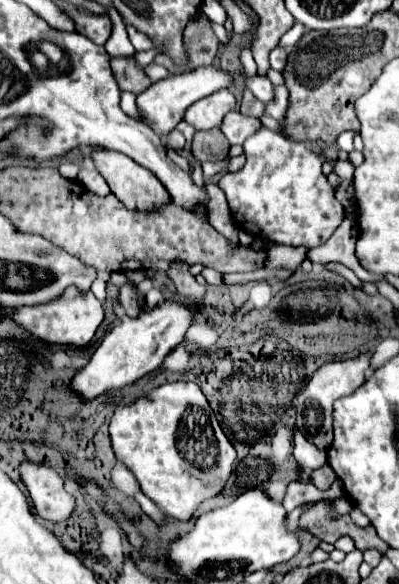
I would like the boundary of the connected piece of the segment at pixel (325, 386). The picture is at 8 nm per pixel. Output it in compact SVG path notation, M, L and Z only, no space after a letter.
M359 355L355 359L347 359L347 361L329 361L325 365L321 365L315 375L309 379L309 383L305 385L305 389L297 395L295 399L295 409L297 409L297 429L303 433L303 437L313 443L317 449L327 451L329 445L333 443L333 403L341 397L351 395L363 381L363 373L369 367L369 355Z

